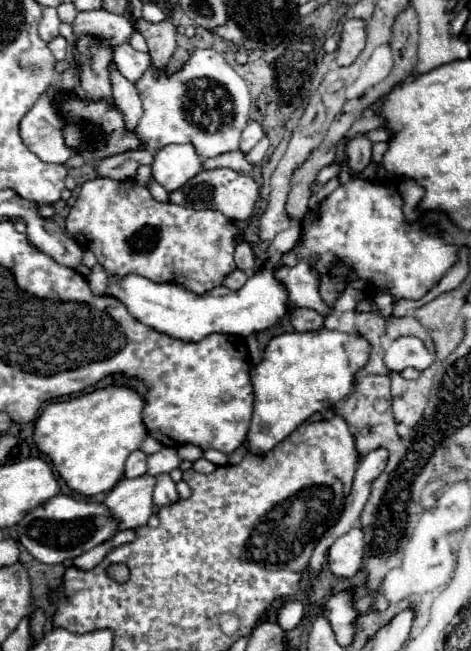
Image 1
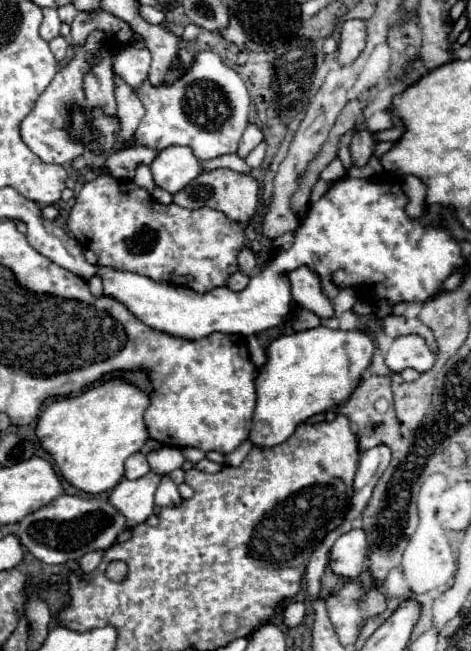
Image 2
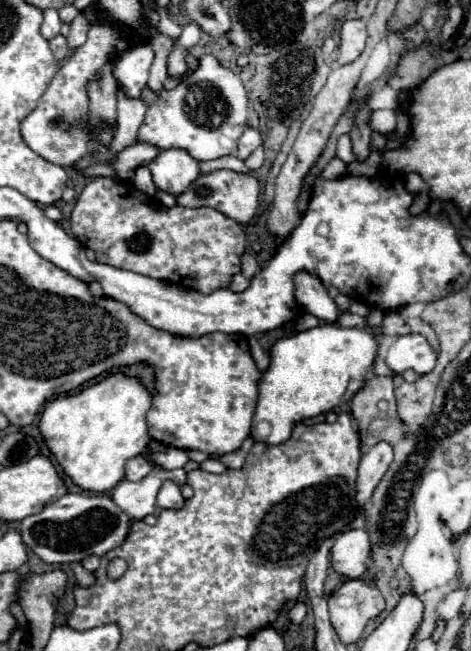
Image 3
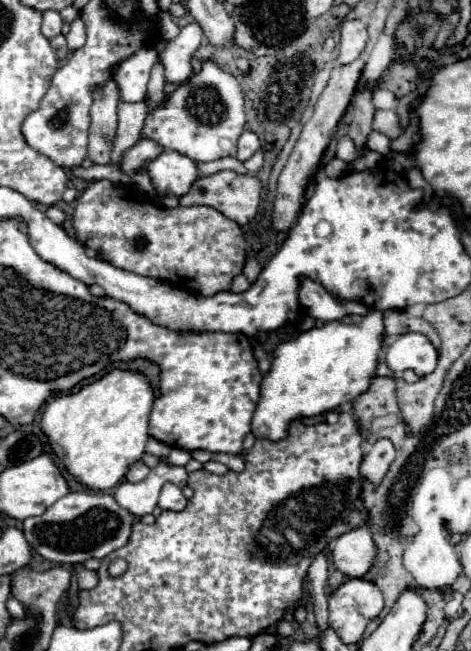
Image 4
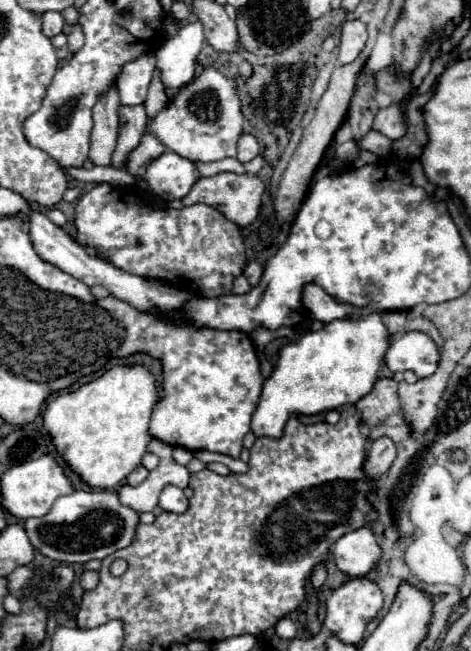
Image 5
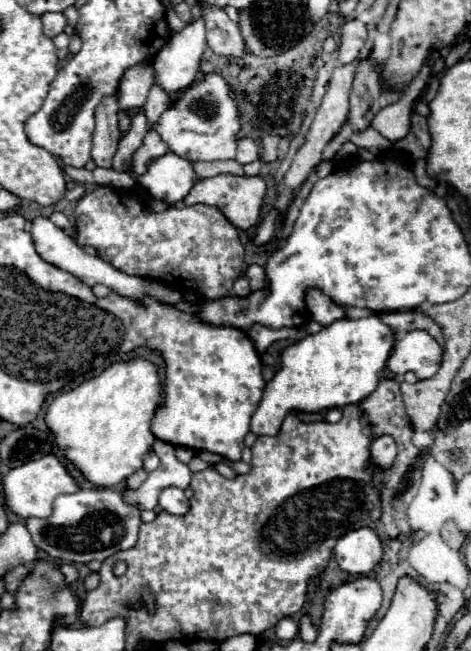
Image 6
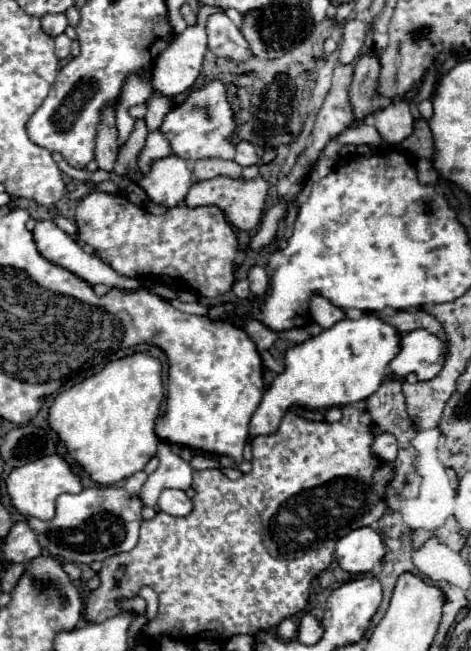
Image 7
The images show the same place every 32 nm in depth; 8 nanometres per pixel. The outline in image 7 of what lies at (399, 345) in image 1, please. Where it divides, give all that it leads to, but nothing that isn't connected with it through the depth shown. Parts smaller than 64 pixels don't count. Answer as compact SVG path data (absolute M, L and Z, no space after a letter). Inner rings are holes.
M412 330L400 338L400 352L392 358L390 370L396 376L414 372L418 380L434 378L446 356L446 346L428 330Z

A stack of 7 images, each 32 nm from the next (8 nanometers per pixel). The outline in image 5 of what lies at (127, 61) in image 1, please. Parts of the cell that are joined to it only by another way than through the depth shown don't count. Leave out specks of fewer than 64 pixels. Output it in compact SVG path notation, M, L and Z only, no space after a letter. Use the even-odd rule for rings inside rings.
M142 52L138 58L126 62L116 76L116 88L122 104L142 104L146 100L152 70L156 66L154 52Z

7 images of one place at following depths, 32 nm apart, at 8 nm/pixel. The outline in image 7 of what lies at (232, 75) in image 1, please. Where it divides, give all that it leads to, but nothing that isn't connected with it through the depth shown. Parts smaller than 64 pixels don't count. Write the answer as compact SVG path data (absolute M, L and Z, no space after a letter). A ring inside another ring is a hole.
M212 78L202 88L188 92L186 100L176 104L168 116L164 116L164 124L160 132L170 142L170 148L176 156L184 160L202 160L202 158L222 158L234 160L236 146L232 144L232 132L236 132L238 124L234 118L234 108L228 100L228 92L222 80Z

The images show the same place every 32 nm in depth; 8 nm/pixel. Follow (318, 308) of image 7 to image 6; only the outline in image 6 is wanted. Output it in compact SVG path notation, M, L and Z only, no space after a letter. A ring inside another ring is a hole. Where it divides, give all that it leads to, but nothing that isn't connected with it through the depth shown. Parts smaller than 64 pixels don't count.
M310 288L306 292L306 308L310 312L310 316L320 322L322 326L332 324L334 320L340 320L346 316L346 306L336 304L332 298L324 296L324 292L320 292L320 288Z

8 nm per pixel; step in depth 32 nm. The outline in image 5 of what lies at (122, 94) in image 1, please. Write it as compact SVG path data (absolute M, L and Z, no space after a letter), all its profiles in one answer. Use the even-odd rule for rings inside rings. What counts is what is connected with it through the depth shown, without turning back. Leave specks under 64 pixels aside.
M120 106L120 136L116 152L112 154L112 166L124 168L124 160L130 150L134 150L140 138L146 134L146 112L144 106Z

